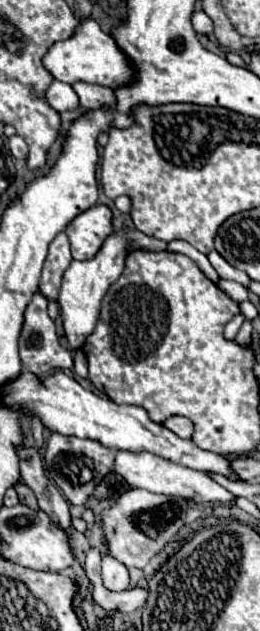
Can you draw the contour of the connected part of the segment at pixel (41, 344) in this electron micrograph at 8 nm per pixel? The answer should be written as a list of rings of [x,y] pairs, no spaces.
[[[41,292],[33,294],[33,298],[31,298],[27,310],[25,310],[23,330],[21,330],[21,336],[19,336],[19,354],[21,354],[23,368],[33,372],[33,374],[37,374],[37,376],[49,372],[51,368],[63,368],[63,370],[71,370],[73,368],[75,350],[63,348],[59,344],[55,322],[47,314],[47,298]]]

